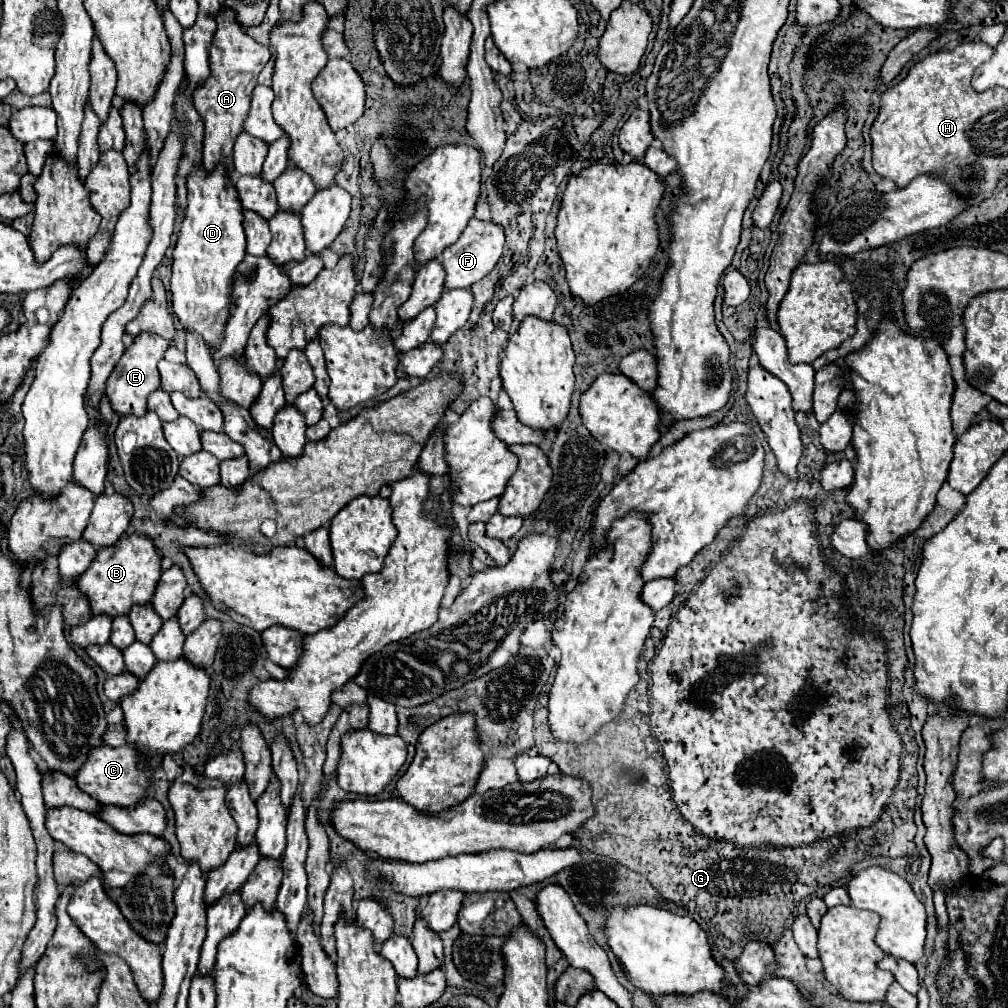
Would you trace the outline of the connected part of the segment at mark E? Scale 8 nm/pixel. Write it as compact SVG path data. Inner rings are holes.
M141 332L133 344L125 350L125 356L121 356L121 360L117 362L117 366L113 368L109 380L107 380L107 388L105 388L105 396L111 404L111 408L119 414L119 416L127 416L127 414L135 414L135 416L143 416L147 412L147 396L159 388L159 370L157 370L157 362L163 358L165 350L169 348L169 342L165 342L161 336L153 334L153 332Z

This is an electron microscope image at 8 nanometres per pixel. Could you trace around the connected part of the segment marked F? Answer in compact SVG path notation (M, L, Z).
M475 218L469 220L459 240L453 246L449 246L439 258L445 270L445 288L469 288L471 284L479 282L483 276L487 276L495 268L497 260L501 258L503 244L505 244L505 234L501 226L487 224Z

